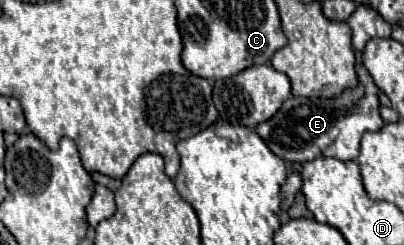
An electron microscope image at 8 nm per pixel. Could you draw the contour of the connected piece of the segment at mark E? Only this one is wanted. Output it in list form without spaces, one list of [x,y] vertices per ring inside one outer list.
[[[357,63],[355,71],[359,75],[357,89],[345,89],[335,99],[309,99],[309,97],[289,97],[281,111],[273,115],[269,121],[257,125],[257,135],[265,141],[265,145],[283,161],[291,163],[307,163],[315,157],[333,157],[339,161],[357,159],[359,141],[365,131],[377,131],[383,127],[379,117],[379,89],[375,87],[367,69]]]

